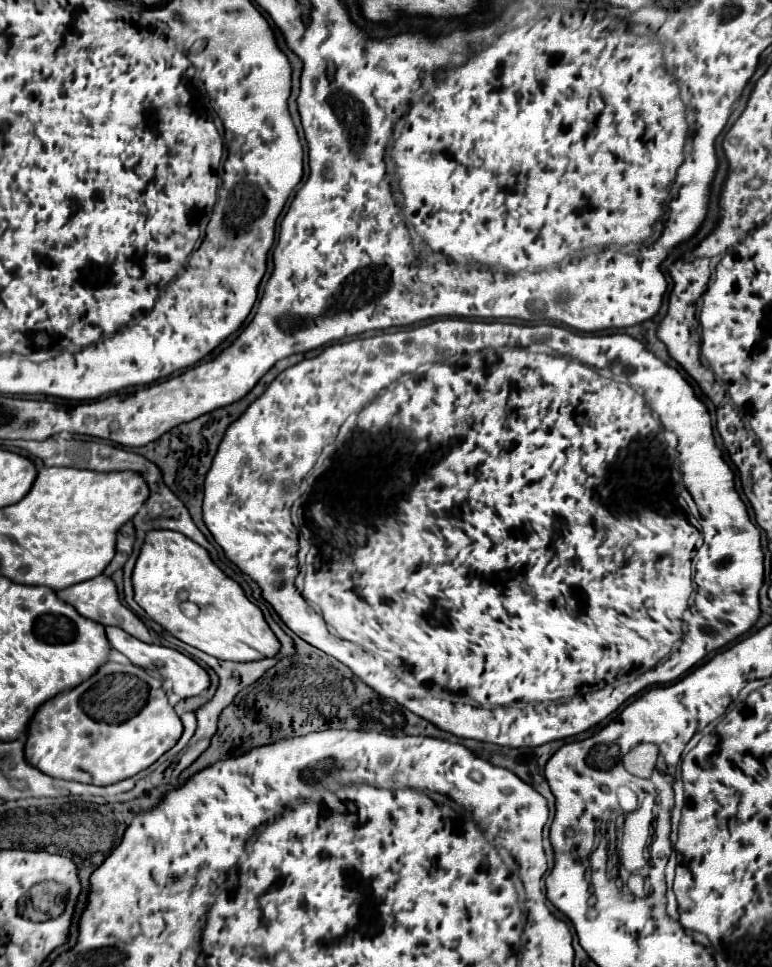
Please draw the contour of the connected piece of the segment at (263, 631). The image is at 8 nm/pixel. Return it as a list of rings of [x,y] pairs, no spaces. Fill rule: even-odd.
[[[147,532],[133,570],[133,588],[135,602],[147,612],[151,620],[161,624],[181,642],[209,656],[231,662],[255,662],[259,658],[273,658],[281,650],[281,644],[265,622],[263,612],[247,600],[243,588],[215,566],[203,546],[179,532]],[[179,590],[187,590],[189,600],[203,606],[203,612],[197,618],[187,618],[181,612],[181,602],[177,598]]]

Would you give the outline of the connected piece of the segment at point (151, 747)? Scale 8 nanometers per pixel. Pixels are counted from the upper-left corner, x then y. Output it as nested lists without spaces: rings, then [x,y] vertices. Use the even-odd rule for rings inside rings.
[[[107,662],[95,672],[95,676],[77,688],[51,698],[37,710],[27,730],[25,758],[31,762],[31,766],[43,770],[51,778],[105,786],[135,776],[137,772],[151,766],[159,756],[177,744],[181,734],[183,724],[173,706],[167,702],[163,682],[157,676],[151,676],[139,666]]]

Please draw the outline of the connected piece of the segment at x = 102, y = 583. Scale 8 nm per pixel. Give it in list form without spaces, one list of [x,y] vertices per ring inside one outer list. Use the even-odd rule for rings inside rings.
[[[105,574],[95,576],[95,578],[91,578],[91,580],[85,580],[85,582],[79,582],[79,584],[73,584],[73,586],[69,586],[69,588],[63,588],[63,590],[57,592],[57,596],[59,596],[63,602],[71,604],[81,616],[85,616],[85,618],[89,618],[89,620],[95,620],[95,622],[99,622],[99,624],[103,624],[103,626],[117,626],[117,628],[125,630],[127,634],[139,638],[141,642],[153,642],[149,630],[145,628],[145,624],[143,624],[129,608],[125,608],[125,606],[121,604],[115,582],[113,582],[109,576],[105,576]]]

